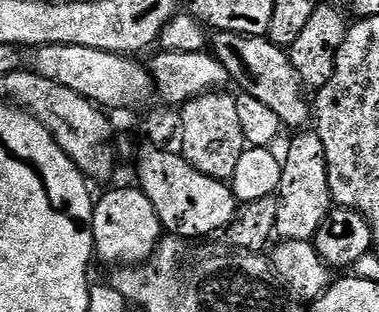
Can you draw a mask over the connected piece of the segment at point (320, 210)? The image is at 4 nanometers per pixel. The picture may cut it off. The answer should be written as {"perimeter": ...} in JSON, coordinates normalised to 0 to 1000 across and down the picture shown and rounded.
{"perimeter":[[[802,413],[770,446],[760,487],[744,497],[739,609],[726,628],[734,696],[728,753],[765,779],[831,769],[850,708],[879,673],[876,622],[865,603],[865,522],[855,510],[855,468],[831,417]]]}

